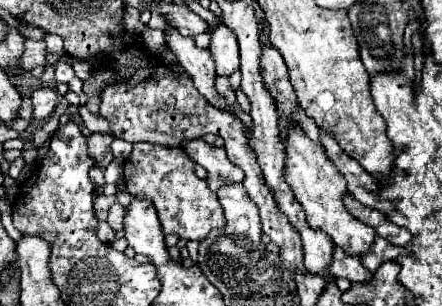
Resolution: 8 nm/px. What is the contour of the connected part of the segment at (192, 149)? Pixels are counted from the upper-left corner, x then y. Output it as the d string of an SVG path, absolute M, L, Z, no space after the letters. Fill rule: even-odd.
M201 138L189 140L189 142L181 142L181 148L187 152L187 156L201 164L209 176L207 176L207 184L211 190L219 190L225 184L231 182L243 182L243 174L241 168L233 166L225 154L225 148L215 148L211 144L207 144Z

